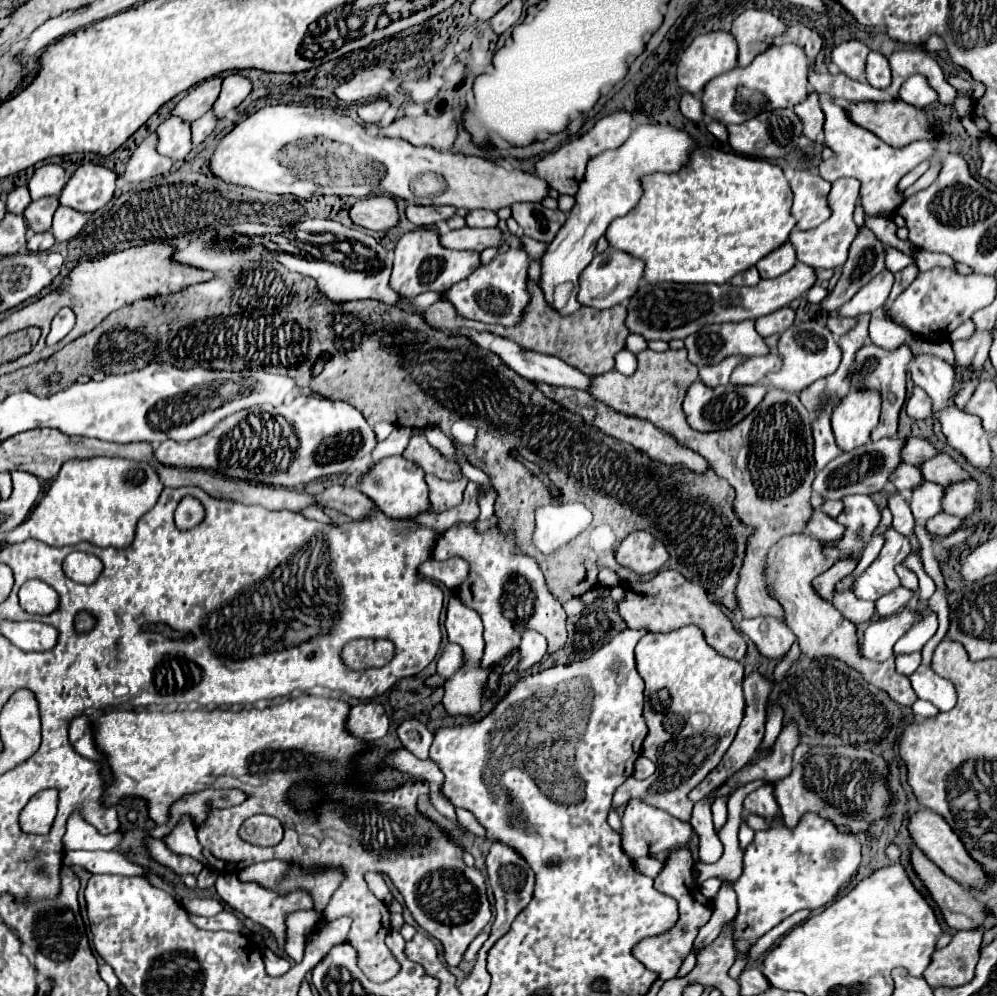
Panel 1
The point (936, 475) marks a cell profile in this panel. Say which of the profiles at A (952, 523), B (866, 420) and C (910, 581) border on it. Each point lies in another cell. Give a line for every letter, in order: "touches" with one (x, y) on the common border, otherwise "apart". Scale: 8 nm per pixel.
A: apart
B: apart
C: apart

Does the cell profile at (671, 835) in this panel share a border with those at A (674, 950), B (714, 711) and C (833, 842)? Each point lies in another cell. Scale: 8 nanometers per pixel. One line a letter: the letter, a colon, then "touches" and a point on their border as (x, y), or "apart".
A: touches (675, 848)
B: touches (658, 808)
C: apart

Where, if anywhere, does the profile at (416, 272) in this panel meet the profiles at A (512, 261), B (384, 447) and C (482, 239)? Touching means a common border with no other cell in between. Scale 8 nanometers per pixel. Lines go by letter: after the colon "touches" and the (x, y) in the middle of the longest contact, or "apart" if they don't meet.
A: touches (465, 278)
B: apart
C: touches (455, 249)

